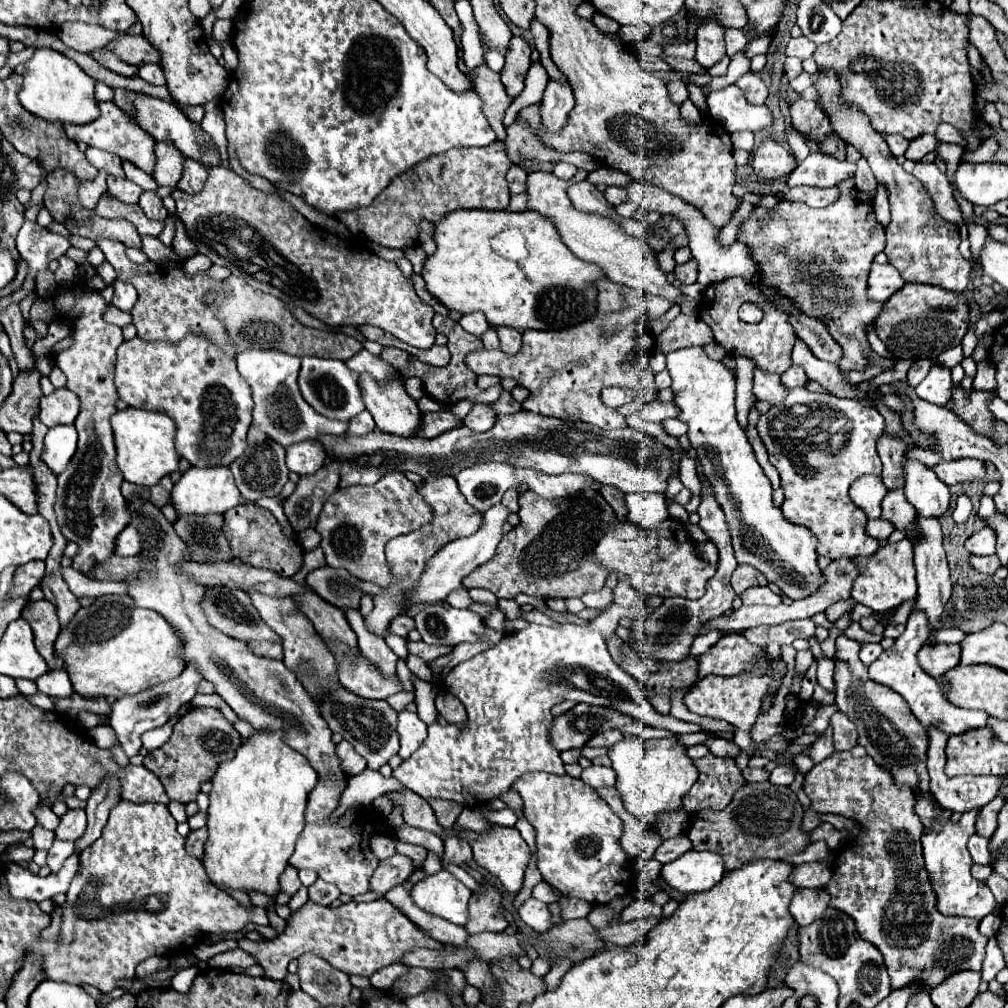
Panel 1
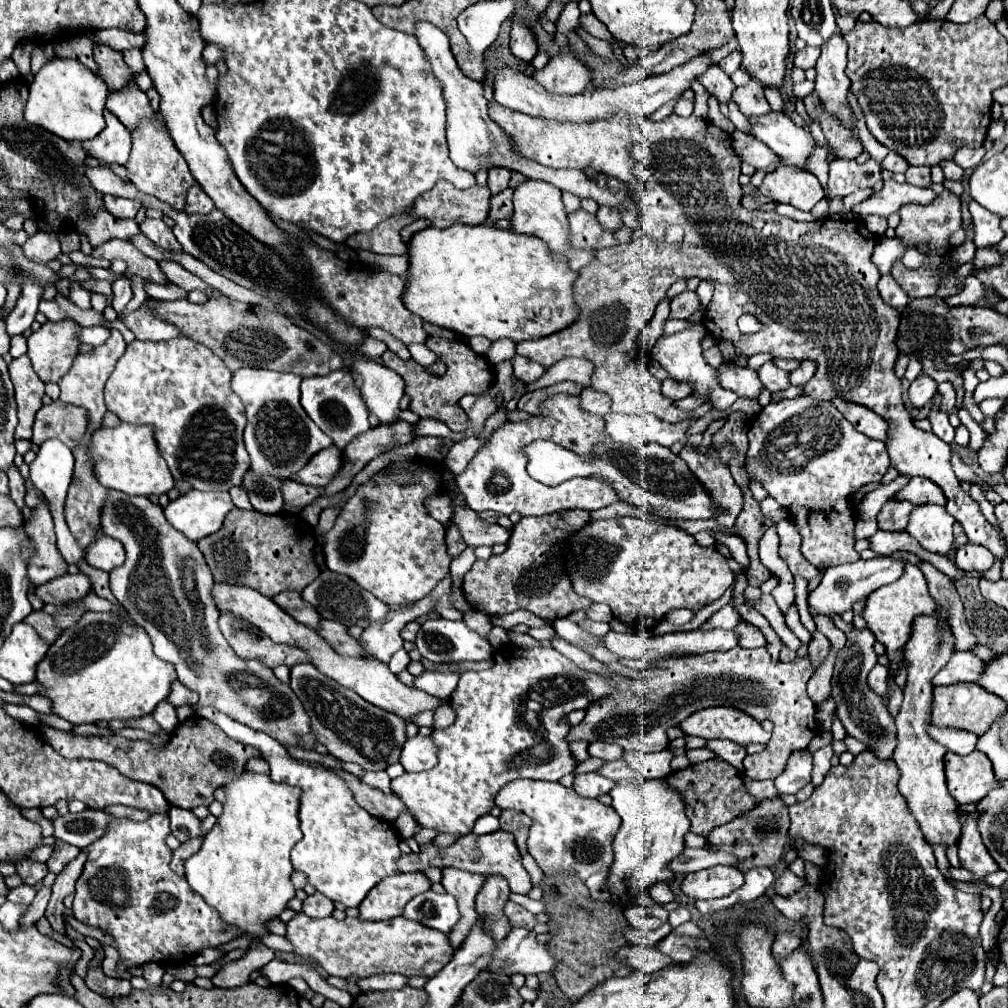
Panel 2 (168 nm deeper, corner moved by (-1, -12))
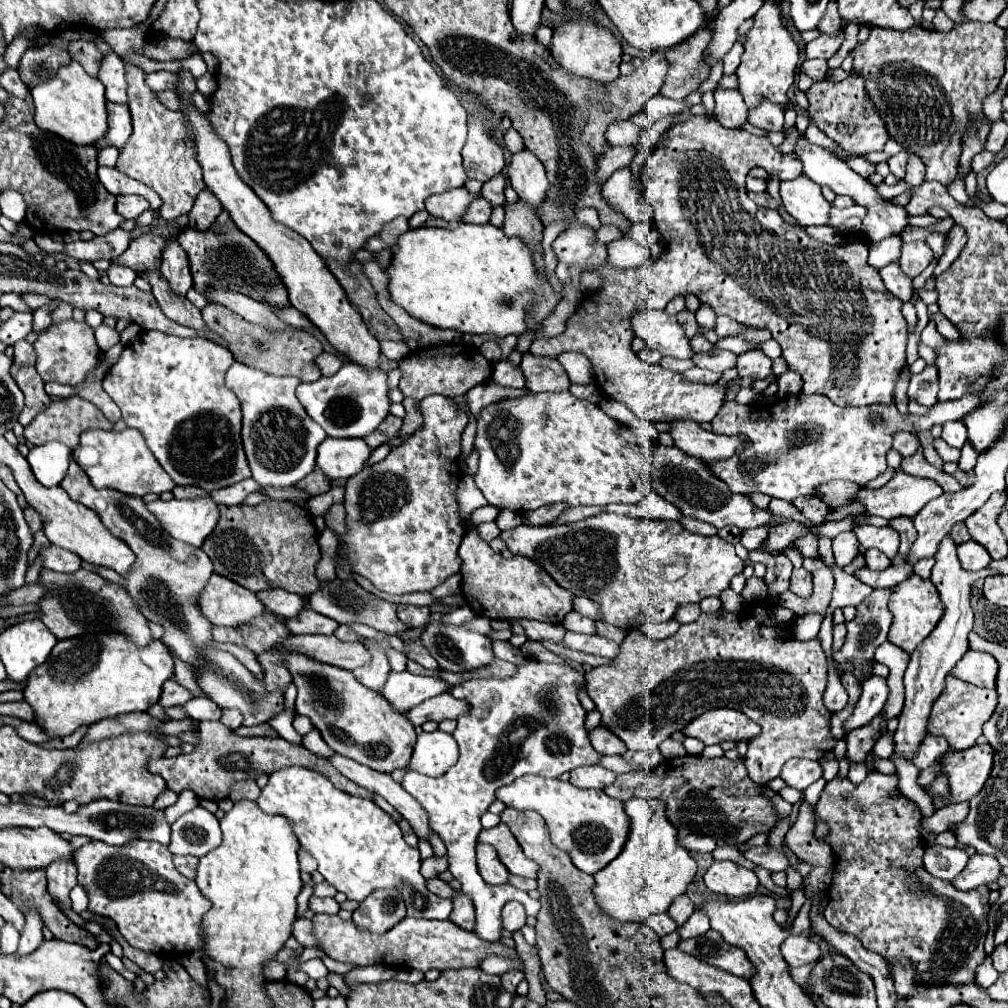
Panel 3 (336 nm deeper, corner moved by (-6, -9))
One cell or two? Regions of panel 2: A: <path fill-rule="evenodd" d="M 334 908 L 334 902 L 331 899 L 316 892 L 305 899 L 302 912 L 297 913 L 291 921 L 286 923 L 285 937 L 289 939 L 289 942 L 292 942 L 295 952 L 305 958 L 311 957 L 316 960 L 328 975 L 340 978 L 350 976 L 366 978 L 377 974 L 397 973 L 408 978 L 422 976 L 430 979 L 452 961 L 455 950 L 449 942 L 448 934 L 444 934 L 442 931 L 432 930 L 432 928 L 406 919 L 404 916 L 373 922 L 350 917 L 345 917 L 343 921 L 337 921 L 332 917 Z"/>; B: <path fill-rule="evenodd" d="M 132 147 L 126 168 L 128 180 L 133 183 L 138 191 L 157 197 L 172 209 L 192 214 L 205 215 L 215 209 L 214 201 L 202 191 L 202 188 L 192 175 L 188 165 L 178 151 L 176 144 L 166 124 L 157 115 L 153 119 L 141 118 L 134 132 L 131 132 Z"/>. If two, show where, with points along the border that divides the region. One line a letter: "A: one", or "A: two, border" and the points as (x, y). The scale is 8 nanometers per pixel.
A: two, border (302, 912), (313, 917), (331, 916)
B: two, border (195, 182), (187, 190), (183, 209)

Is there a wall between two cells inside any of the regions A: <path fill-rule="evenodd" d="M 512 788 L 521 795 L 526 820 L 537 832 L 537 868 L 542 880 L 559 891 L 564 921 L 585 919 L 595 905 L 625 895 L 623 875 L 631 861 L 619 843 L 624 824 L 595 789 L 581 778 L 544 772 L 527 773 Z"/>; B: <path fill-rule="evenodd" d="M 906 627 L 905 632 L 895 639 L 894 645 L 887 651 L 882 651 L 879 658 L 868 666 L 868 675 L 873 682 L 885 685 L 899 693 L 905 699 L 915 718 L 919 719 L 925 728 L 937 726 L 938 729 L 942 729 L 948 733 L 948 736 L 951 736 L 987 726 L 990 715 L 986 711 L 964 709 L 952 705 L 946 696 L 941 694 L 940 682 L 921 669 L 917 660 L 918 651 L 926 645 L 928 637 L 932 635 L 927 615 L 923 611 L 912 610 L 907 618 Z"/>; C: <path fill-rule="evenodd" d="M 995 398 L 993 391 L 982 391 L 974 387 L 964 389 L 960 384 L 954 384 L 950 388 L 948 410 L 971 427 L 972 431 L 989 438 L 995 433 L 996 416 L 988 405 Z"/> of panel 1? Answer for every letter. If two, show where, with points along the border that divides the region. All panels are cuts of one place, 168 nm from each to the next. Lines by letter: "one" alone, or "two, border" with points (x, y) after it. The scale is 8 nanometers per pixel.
A: two, border (561, 896), (575, 896), (586, 900), (593, 906)
B: one
C: one

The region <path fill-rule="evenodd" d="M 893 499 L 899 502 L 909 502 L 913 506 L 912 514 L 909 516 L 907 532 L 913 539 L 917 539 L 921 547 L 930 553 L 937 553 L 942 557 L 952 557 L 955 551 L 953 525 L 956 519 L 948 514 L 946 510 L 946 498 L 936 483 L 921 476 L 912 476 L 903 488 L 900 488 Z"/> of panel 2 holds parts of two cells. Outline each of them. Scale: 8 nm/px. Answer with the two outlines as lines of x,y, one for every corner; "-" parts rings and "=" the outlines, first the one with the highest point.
912,476
903,488
900,488
893,499
899,502
909,502
913,507
920,505
940,505
945,506
946,498
940,487
936,483
921,476
=
920,505
913,507
907,532
921,547
942,557
952,557
955,551
953,525
956,519
948,514
946,506

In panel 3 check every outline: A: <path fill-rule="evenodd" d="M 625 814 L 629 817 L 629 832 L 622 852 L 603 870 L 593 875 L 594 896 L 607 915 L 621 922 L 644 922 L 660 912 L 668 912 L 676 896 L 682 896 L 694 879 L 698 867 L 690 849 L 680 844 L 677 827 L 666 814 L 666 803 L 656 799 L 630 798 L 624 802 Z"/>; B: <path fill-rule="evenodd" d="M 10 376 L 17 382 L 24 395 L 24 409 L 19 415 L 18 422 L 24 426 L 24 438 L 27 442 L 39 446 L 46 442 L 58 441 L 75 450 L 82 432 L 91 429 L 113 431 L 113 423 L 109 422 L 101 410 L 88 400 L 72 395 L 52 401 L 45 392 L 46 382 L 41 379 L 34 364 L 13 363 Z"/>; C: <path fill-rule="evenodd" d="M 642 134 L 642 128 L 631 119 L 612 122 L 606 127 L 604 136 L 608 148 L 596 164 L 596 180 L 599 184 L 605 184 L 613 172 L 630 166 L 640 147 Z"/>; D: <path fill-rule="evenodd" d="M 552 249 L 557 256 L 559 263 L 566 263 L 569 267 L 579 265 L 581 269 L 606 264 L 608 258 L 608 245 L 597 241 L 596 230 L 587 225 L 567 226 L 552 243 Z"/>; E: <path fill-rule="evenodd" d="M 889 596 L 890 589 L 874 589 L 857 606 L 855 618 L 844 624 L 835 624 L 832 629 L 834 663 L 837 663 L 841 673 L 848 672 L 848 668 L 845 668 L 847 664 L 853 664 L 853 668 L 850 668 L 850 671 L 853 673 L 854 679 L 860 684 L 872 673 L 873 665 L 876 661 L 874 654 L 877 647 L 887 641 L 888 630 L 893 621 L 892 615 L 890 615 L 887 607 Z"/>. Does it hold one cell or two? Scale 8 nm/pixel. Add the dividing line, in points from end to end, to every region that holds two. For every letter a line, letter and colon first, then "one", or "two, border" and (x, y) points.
A: one
B: two, border (51, 400), (50, 404), (24, 427)
C: two, border (608, 147), (633, 146), (636, 149)
D: one
E: two, border (844, 624), (845, 637), (840, 648), (834, 652)

